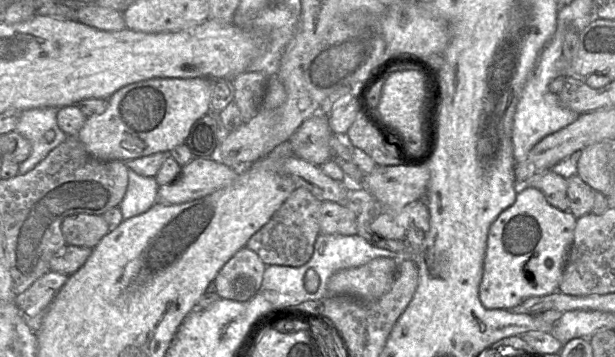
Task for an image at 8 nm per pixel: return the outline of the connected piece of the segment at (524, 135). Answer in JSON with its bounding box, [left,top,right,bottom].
[512,27,580,164]

